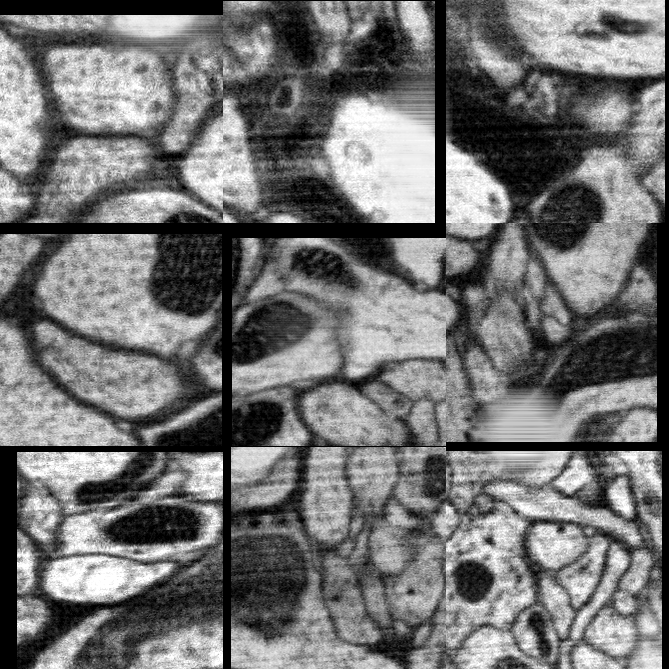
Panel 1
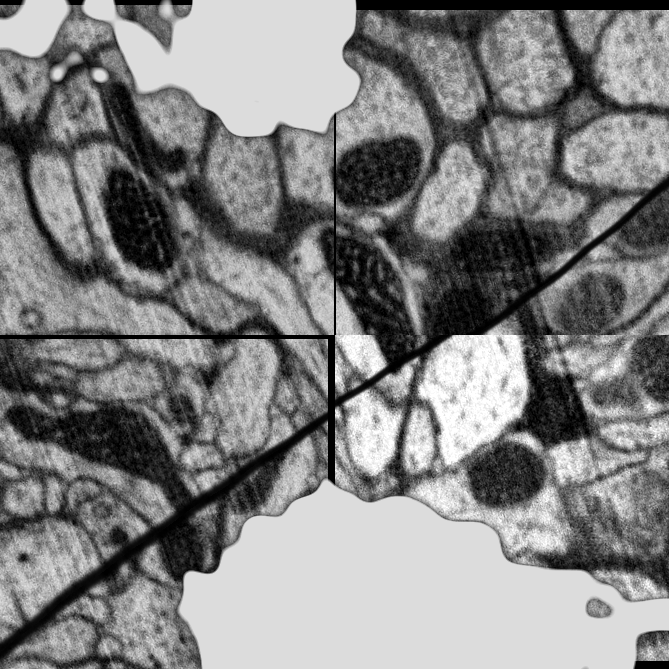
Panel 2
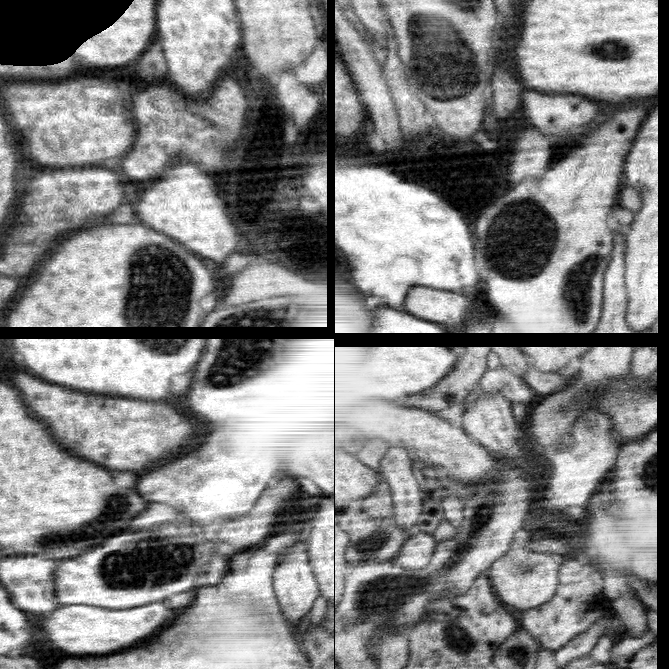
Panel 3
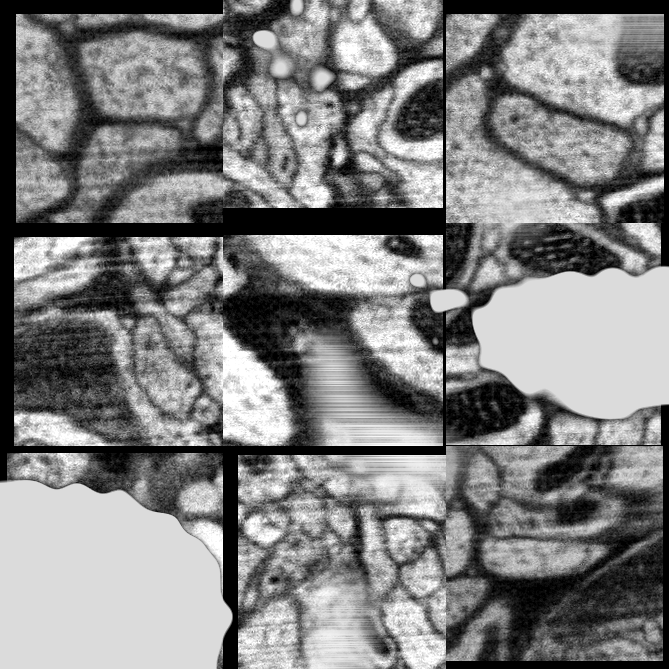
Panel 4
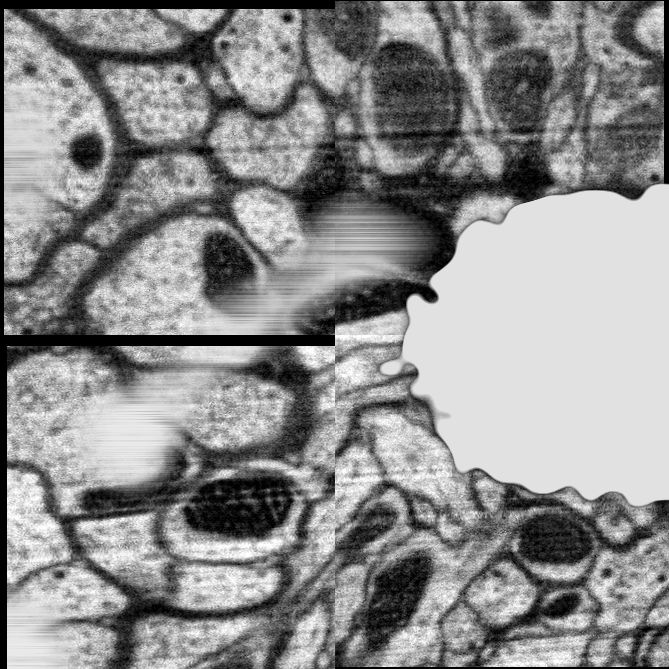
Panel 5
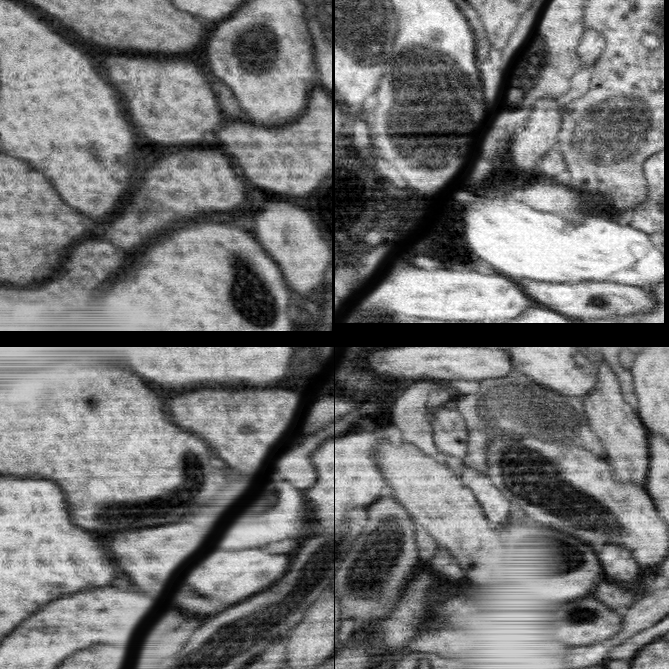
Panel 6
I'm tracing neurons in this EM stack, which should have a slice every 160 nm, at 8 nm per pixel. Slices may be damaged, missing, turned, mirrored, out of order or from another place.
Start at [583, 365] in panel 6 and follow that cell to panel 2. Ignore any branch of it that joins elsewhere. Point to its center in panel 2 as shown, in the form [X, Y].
[374, 427]

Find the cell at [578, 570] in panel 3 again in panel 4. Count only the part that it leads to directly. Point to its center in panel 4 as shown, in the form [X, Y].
[422, 578]

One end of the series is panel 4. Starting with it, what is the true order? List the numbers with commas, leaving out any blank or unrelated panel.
4, 1, 3, 2, 5, 6

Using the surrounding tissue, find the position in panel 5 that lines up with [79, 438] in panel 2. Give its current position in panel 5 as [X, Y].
[393, 612]

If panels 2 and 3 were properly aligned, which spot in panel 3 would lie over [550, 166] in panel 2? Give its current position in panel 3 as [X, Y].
[199, 129]

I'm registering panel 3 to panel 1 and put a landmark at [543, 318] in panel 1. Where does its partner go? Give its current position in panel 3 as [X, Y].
[509, 361]

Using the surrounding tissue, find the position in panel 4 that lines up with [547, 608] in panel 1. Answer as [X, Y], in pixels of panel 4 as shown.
[385, 604]

